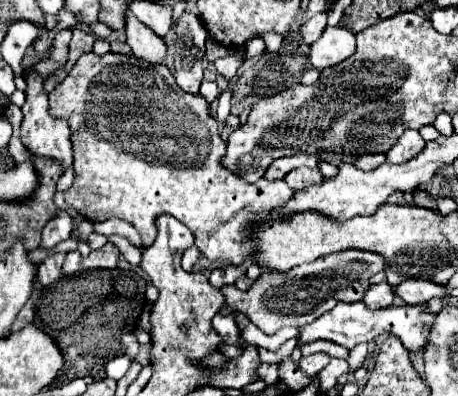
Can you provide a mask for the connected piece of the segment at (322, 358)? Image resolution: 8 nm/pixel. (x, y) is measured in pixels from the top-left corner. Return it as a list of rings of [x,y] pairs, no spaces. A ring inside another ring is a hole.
[[[314,353],[314,355],[302,357],[298,367],[300,367],[302,373],[306,373],[310,377],[310,375],[316,375],[318,371],[322,371],[328,363],[330,363],[330,357],[326,353]]]

